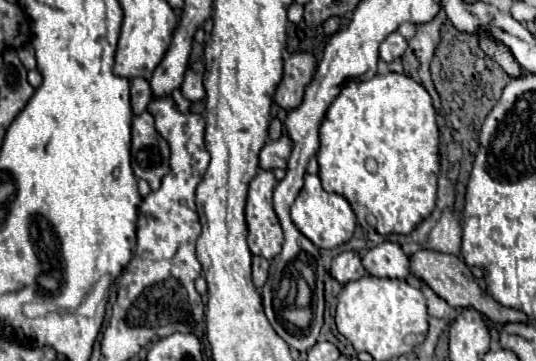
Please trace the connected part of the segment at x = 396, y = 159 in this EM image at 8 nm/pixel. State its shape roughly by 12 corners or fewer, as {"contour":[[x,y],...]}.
{"contour":[[410,76],[350,80],[320,124],[322,188],[362,228],[436,204],[436,110]]}

